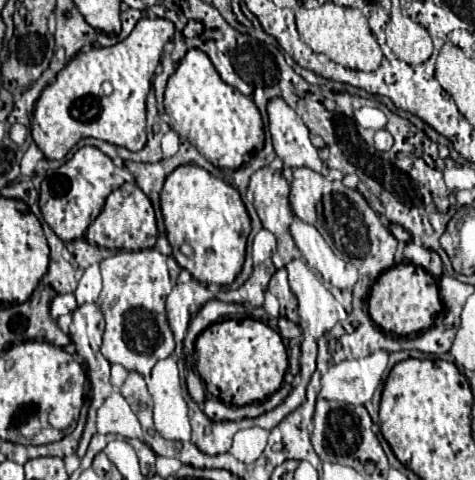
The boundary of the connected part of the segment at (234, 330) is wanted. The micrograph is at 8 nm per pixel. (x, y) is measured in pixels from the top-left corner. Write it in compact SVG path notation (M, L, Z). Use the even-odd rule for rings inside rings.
M250 316L240 320L228 318L210 324L196 338L194 348L196 368L208 392L218 396L224 404L232 406L246 406L272 396L280 388L288 368L288 354L280 334Z

